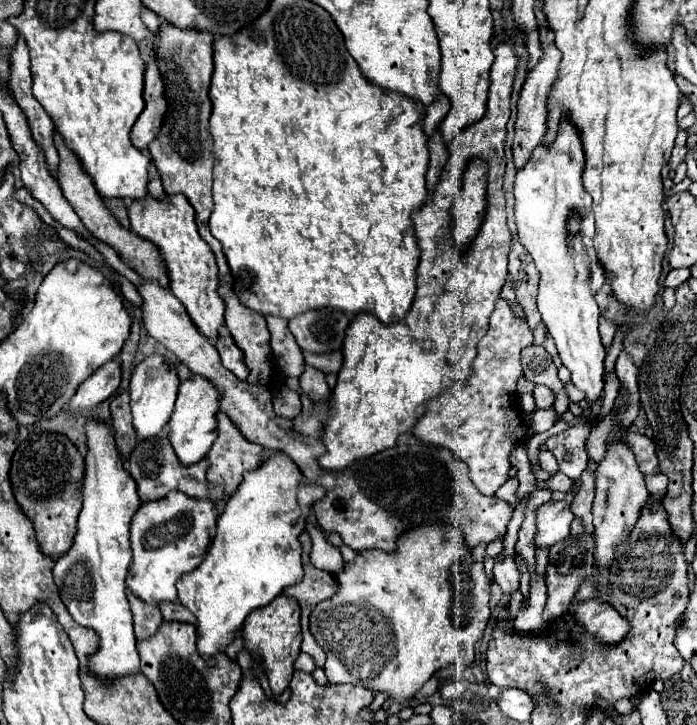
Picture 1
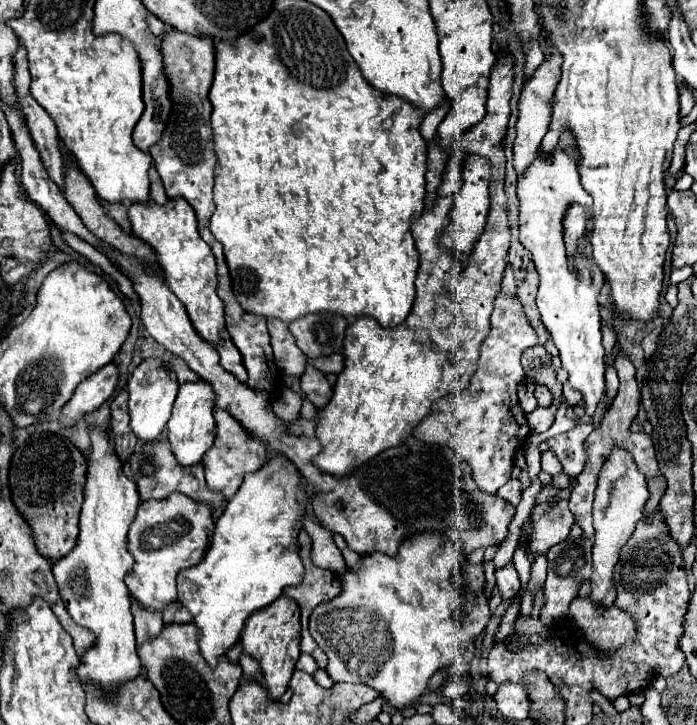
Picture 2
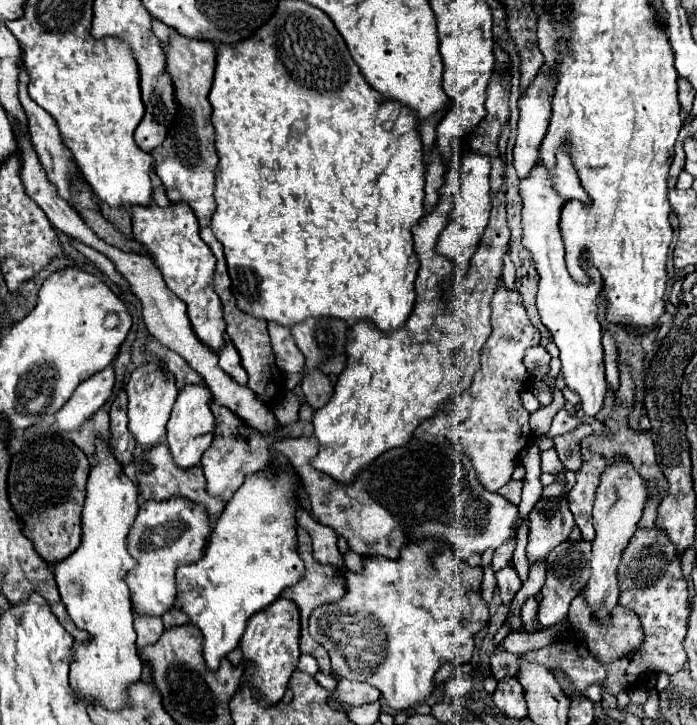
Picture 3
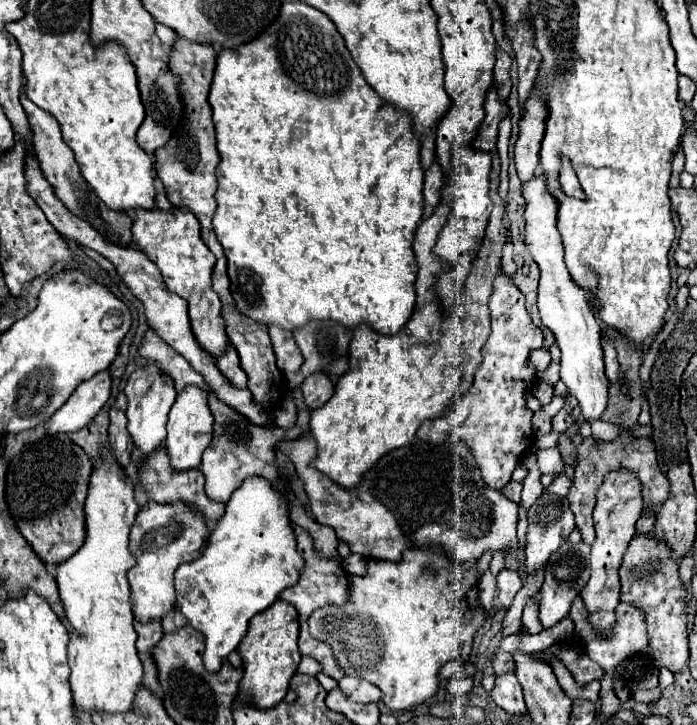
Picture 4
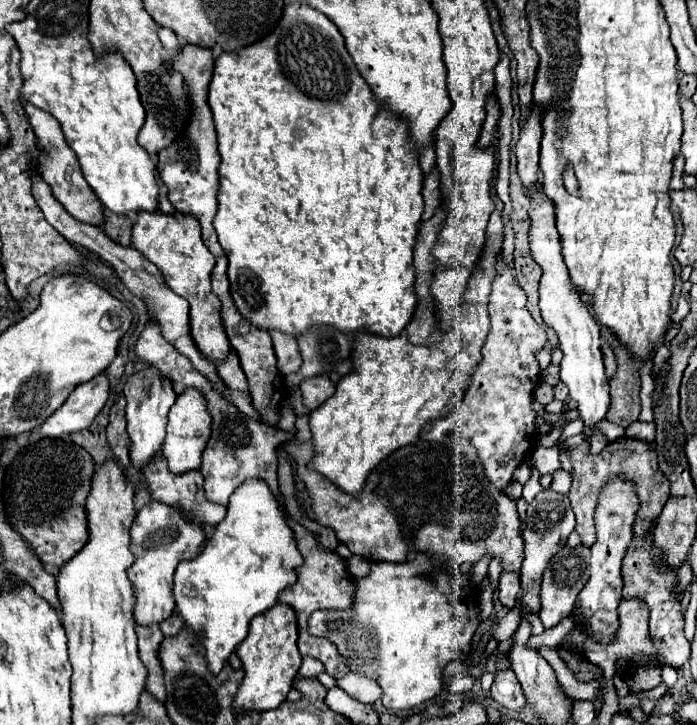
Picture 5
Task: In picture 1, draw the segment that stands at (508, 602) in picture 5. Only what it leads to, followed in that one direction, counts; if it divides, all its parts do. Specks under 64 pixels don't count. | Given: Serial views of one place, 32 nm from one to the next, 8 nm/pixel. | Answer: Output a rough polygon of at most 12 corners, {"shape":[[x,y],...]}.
{"shape":[[514,556],[494,564],[494,582],[504,594],[520,586],[520,572]]}

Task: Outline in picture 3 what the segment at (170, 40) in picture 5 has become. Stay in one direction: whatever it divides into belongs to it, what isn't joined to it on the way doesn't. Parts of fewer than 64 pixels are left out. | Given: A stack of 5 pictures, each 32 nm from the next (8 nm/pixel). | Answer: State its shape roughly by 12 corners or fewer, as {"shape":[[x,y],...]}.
{"shape":[[152,18],[152,32],[160,42],[168,42],[172,30],[160,20]]}

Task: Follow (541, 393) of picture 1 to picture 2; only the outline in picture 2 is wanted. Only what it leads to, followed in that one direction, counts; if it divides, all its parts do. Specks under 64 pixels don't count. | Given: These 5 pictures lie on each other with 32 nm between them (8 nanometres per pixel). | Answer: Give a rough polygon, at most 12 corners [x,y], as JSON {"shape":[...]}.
{"shape":[[536,384],[534,396],[538,406],[550,406],[552,392],[546,386]]}

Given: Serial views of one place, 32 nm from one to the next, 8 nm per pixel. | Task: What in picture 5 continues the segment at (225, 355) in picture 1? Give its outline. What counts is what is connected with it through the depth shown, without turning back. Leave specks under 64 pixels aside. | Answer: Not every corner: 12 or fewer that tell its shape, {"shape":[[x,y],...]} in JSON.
{"shape":[[230,350],[216,364],[220,378],[232,390],[248,390],[239,358]]}

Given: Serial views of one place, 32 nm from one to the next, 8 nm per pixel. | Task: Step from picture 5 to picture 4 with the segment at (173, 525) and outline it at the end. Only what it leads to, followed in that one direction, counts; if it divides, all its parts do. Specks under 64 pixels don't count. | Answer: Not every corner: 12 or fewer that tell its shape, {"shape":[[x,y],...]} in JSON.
{"shape":[[146,502],[130,530],[138,620],[174,608],[174,572],[210,532],[186,504]]}

